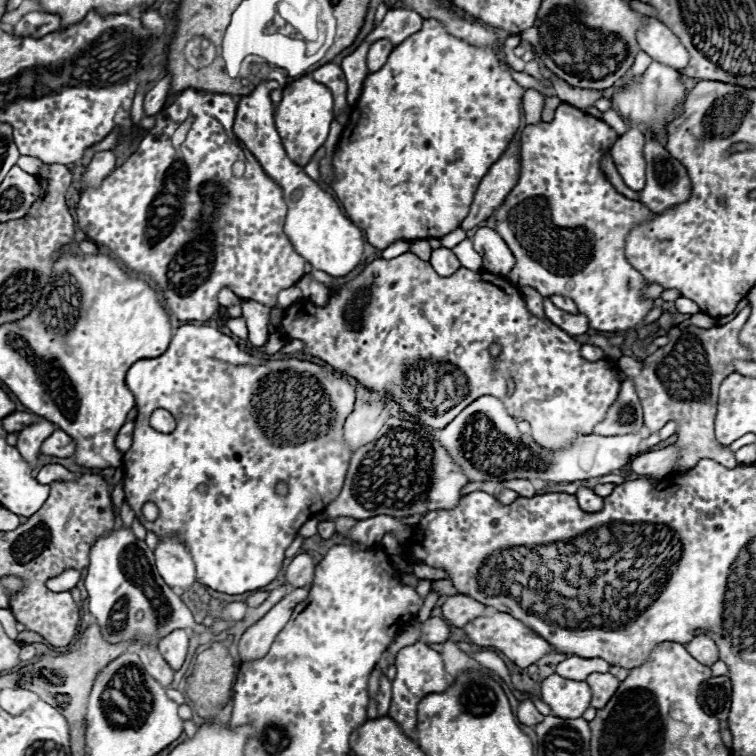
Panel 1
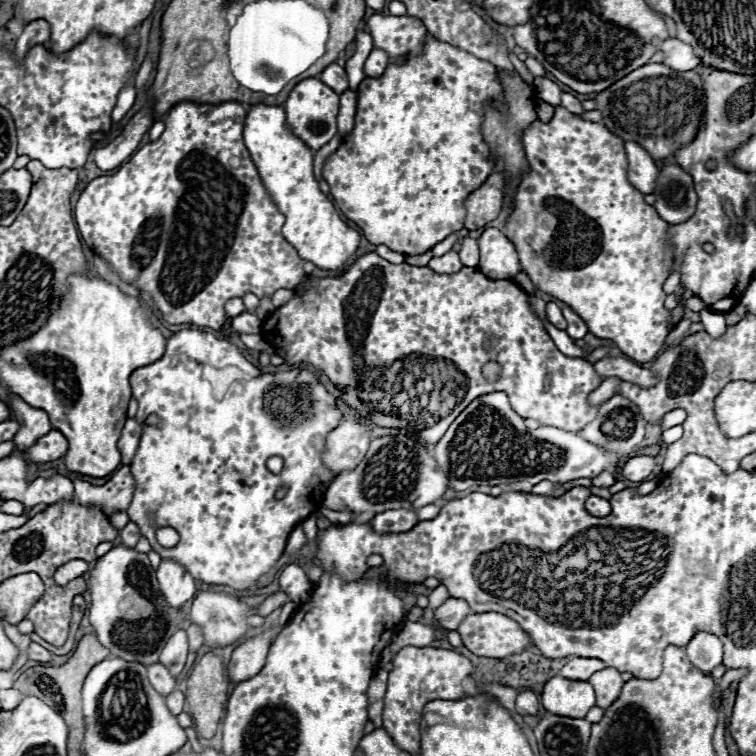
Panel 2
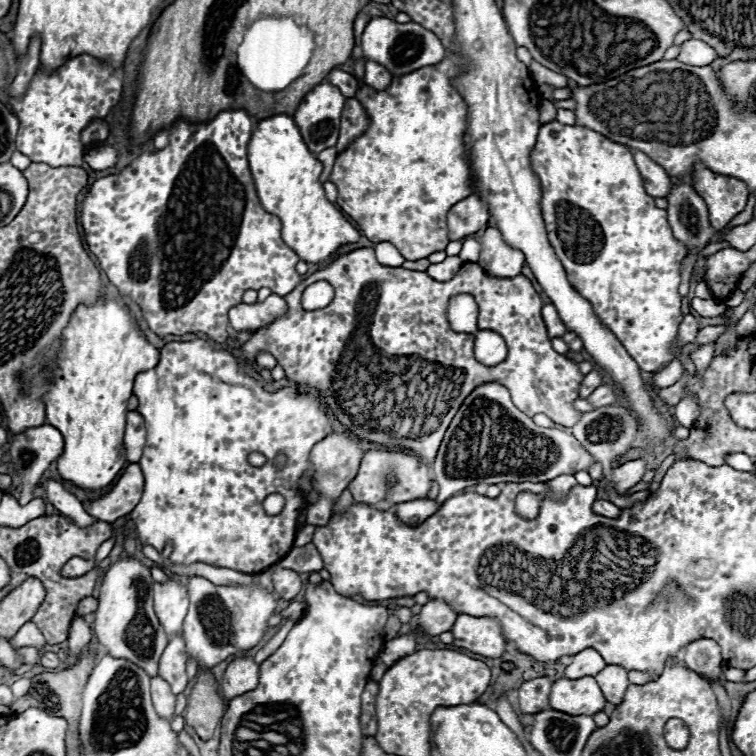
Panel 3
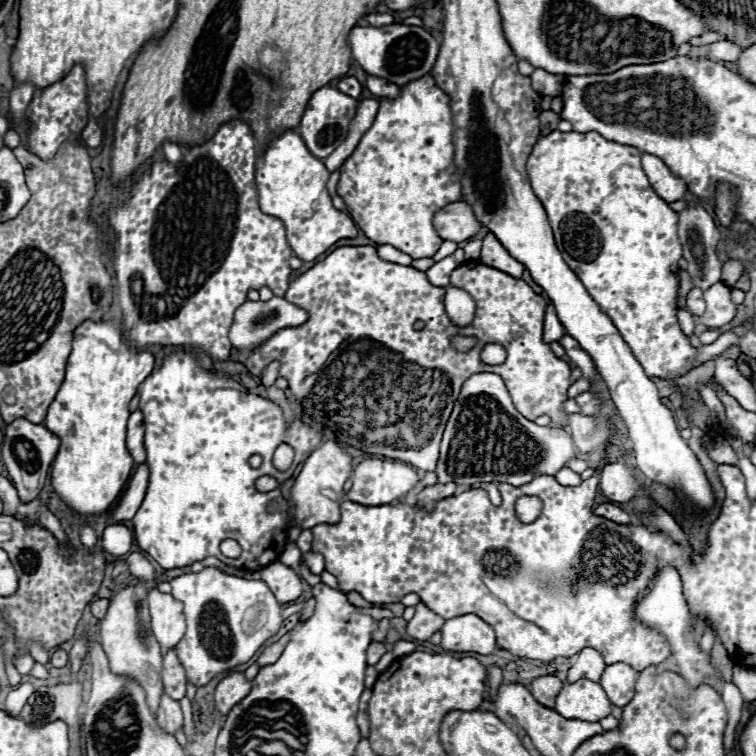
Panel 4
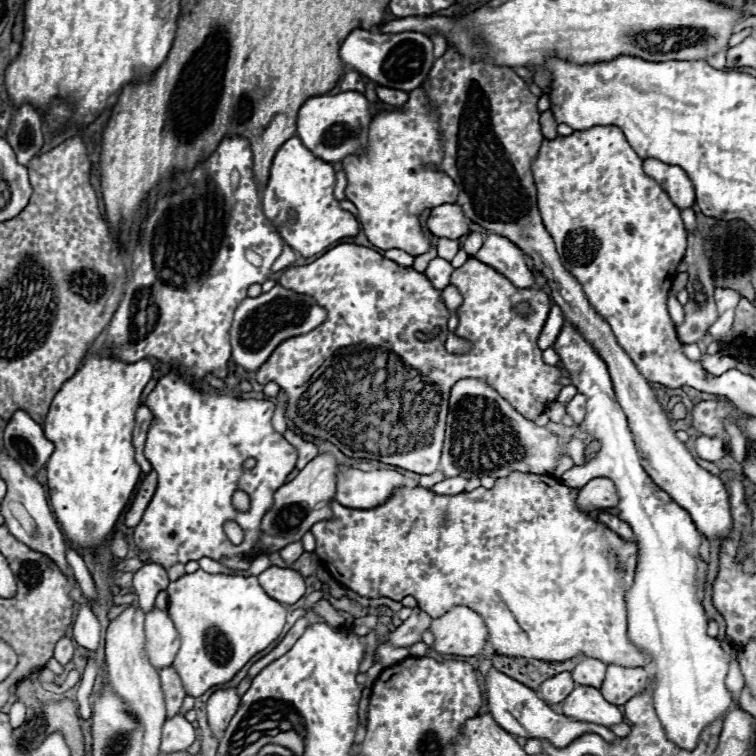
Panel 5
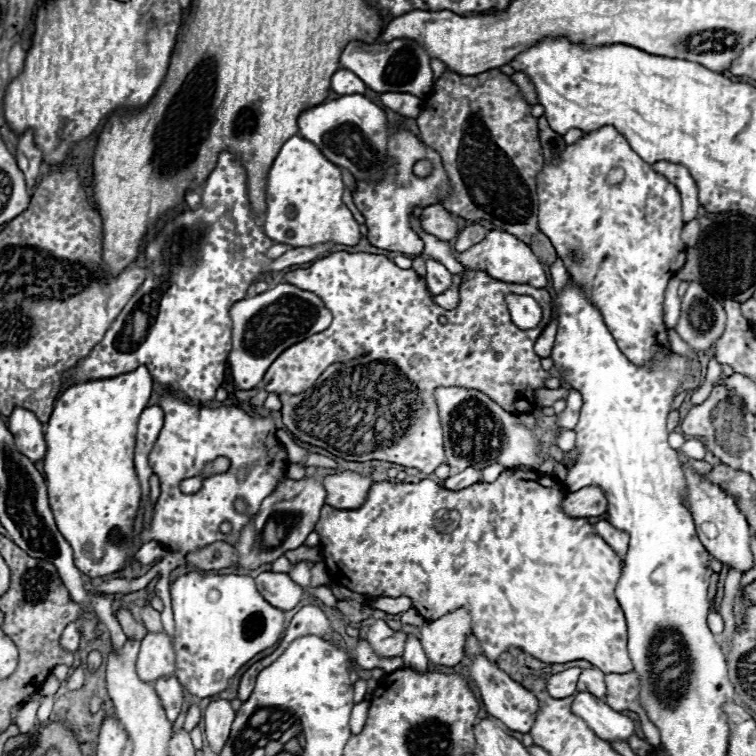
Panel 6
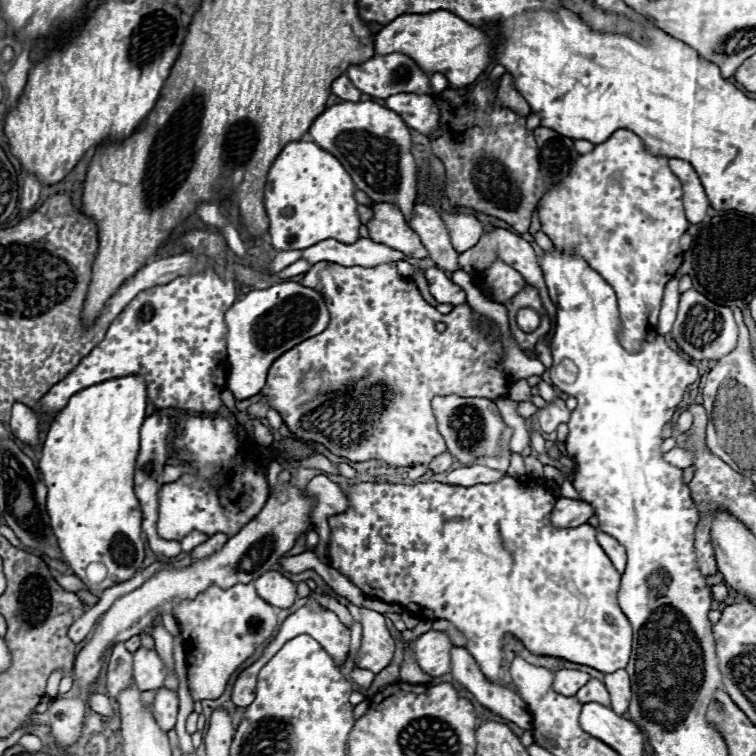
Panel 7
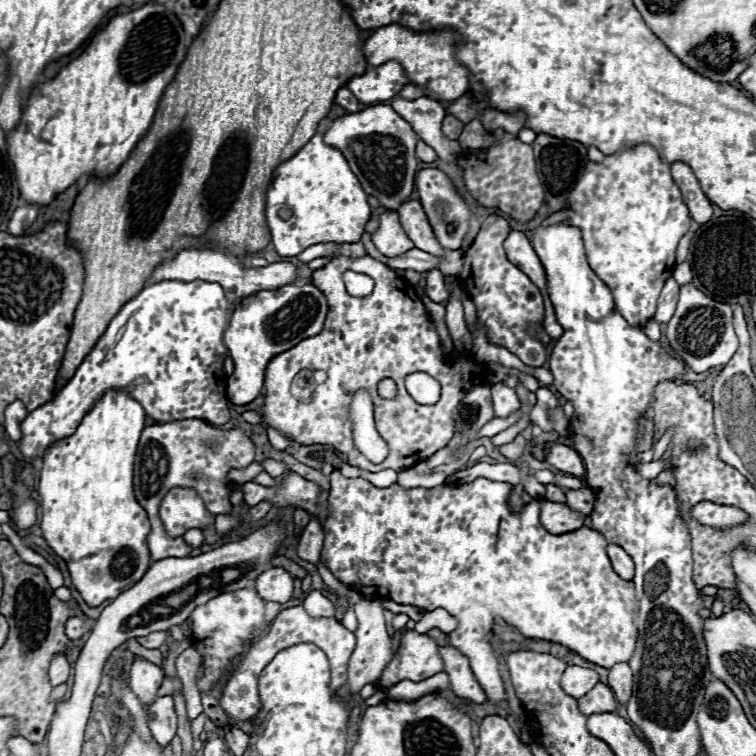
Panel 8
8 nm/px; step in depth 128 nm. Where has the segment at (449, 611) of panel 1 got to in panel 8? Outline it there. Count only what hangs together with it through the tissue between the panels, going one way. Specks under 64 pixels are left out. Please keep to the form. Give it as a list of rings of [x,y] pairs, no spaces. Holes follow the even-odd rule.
[[[364,596],[360,602],[354,604],[354,610],[358,616],[358,628],[354,632],[356,634],[356,648],[354,648],[350,662],[348,662],[348,690],[350,690],[350,694],[358,694],[366,684],[374,684],[380,678],[386,664],[394,656],[392,642],[390,642],[390,636],[384,626],[382,600],[372,598],[372,596]]]

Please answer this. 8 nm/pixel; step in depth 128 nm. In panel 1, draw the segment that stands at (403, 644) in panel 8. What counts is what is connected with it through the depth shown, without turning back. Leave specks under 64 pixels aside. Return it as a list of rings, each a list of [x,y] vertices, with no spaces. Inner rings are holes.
[[[496,612],[492,616],[478,616],[478,618],[470,620],[464,626],[464,632],[466,632],[466,636],[470,638],[472,644],[500,650],[504,656],[508,656],[520,668],[526,668],[526,666],[534,664],[536,660],[540,660],[542,656],[546,656],[546,654],[552,652],[552,646],[546,640],[542,640],[538,634],[534,634],[520,620],[516,620],[514,616],[510,616],[506,612]]]

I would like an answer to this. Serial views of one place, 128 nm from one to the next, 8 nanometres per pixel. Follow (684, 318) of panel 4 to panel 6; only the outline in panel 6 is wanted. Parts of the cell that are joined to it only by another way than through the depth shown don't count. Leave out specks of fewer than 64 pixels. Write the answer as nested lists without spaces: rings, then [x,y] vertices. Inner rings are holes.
[[[672,278],[668,284],[668,290],[666,290],[666,300],[664,300],[664,324],[666,324],[666,328],[674,328],[678,322],[678,316],[680,316],[680,298],[676,294],[678,284],[680,284],[680,280]]]

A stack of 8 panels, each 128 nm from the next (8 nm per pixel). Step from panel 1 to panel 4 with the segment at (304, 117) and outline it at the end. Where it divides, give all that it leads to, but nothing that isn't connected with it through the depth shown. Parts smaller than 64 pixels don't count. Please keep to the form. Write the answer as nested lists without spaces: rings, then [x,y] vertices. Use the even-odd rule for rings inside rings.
[[[324,86],[320,90],[316,90],[304,110],[304,116],[300,120],[300,126],[296,128],[296,132],[304,138],[308,150],[318,156],[318,158],[328,158],[330,152],[334,152],[348,136],[348,128],[350,128],[350,122],[352,118],[356,116],[356,106],[358,106],[358,100],[348,96],[348,94],[342,94],[340,90],[332,88],[332,86]]]

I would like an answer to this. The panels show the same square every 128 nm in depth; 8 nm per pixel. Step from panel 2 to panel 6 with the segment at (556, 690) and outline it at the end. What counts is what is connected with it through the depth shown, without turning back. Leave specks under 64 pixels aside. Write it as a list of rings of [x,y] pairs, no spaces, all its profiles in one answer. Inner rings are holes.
[[[588,692],[576,694],[572,702],[572,712],[578,718],[582,718],[588,724],[588,728],[596,732],[596,736],[600,736],[606,742],[612,740],[626,742],[634,734],[634,722],[628,716],[612,710],[608,704],[604,704],[602,700]]]

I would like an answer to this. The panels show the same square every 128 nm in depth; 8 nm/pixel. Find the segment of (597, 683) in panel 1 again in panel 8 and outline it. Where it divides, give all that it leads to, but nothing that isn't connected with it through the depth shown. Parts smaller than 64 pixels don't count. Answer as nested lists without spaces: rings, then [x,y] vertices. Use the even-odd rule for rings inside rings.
[[[620,662],[610,668],[608,674],[608,686],[614,690],[614,696],[618,702],[626,704],[632,696],[632,670],[628,662]]]

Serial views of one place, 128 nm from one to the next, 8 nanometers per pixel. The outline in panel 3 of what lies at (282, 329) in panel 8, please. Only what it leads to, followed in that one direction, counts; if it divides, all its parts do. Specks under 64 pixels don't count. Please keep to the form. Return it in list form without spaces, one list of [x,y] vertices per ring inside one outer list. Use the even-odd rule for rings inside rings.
[[[272,294],[264,302],[234,306],[230,310],[230,326],[234,328],[234,332],[256,332],[284,316],[286,310],[288,306],[284,298]]]

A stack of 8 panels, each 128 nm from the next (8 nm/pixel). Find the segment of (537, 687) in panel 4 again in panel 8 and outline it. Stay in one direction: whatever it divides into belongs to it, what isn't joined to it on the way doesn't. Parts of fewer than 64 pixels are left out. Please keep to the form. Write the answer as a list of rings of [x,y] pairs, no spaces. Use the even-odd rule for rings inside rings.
[[[568,666],[562,676],[562,688],[566,694],[580,698],[584,692],[590,692],[598,684],[598,674],[590,668],[582,666]]]

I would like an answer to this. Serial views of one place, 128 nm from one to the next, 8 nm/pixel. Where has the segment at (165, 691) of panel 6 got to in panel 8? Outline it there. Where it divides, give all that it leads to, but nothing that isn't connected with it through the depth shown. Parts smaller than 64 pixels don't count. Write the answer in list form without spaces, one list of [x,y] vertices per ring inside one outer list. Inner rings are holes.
[[[160,696],[154,700],[154,704],[148,708],[148,728],[152,730],[154,740],[158,740],[160,746],[170,744],[178,728],[178,716],[174,712],[172,696]]]

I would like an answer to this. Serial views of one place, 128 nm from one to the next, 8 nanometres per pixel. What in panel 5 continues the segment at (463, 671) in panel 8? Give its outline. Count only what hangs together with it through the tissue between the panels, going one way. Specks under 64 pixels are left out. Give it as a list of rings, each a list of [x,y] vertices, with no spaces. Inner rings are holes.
[[[490,668],[486,674],[486,700],[488,700],[488,710],[490,710],[492,718],[506,732],[522,736],[522,738],[546,738],[558,748],[568,746],[574,738],[578,738],[584,732],[596,732],[608,742],[614,742],[618,738],[612,730],[604,728],[604,726],[590,724],[590,722],[578,722],[564,714],[556,714],[542,698],[538,698],[538,694],[534,690],[530,690],[528,686],[520,684],[518,680],[506,676],[504,672],[500,672],[496,668]]]

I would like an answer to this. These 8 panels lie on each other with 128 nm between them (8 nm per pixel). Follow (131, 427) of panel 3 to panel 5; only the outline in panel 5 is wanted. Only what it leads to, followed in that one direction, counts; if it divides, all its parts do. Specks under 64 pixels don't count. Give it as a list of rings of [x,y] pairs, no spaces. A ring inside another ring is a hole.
[[[140,406],[138,412],[136,412],[136,428],[134,428],[134,438],[132,438],[132,444],[136,448],[136,462],[140,464],[142,468],[142,474],[148,474],[152,470],[152,466],[148,464],[148,460],[144,458],[144,444],[146,444],[146,434],[148,434],[148,428],[152,424],[152,412],[146,408],[146,406]]]

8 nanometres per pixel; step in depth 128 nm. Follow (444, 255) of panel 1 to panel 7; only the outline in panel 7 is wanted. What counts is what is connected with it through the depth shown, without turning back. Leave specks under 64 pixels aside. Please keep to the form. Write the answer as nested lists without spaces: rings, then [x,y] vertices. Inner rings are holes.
[[[428,268],[426,270],[426,280],[430,284],[430,294],[434,296],[436,302],[442,304],[452,304],[452,306],[460,306],[466,302],[466,294],[460,286],[456,286],[444,270],[440,268]]]

